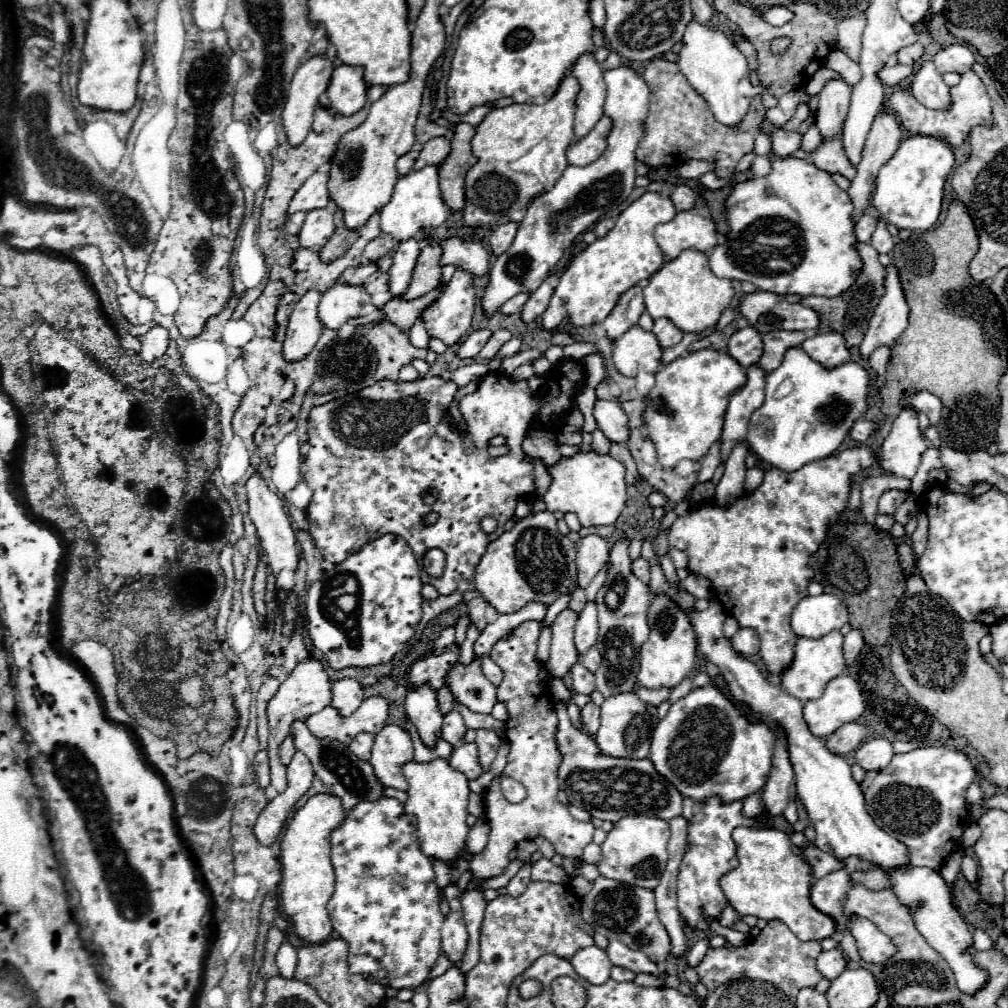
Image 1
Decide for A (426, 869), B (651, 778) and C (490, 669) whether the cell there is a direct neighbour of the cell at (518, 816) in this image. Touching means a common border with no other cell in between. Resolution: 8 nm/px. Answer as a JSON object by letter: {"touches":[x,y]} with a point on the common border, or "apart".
{"A":"apart","B":{"touches":[556,746]},"C":{"touches":[499,666]}}

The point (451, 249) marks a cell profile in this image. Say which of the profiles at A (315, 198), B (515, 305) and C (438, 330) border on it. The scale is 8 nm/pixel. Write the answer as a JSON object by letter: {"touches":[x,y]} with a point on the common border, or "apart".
{"A":"apart","B":"apart","C":{"touches":[465,270]}}

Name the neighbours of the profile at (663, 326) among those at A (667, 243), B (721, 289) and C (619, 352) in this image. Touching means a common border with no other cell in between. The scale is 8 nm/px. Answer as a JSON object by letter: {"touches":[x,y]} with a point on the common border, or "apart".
{"A":"apart","B":{"touches":[672,323]},"C":{"touches":[656,341]}}

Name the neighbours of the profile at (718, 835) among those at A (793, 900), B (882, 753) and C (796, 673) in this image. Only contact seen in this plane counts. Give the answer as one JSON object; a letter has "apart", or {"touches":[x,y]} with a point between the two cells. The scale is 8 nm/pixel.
{"A":{"touches":[736,859]},"B":"apart","C":"apart"}

